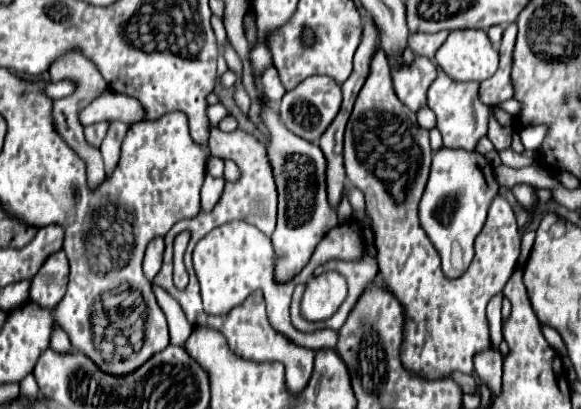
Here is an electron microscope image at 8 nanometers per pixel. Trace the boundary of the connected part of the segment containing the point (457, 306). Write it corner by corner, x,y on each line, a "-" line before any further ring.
379,45
373,53
373,59
369,63
369,75
367,81
355,101
351,119
347,123
345,131
345,171
347,181
361,189
365,195
365,209
371,217
371,227
375,233
375,245
377,245
377,261
379,261
379,275
383,277
387,289
393,293
393,297
403,305
403,345
401,345
401,363
403,367
417,377
423,379
443,379
445,375
459,371
459,373
473,373
473,357
485,349
491,347
489,337
489,325
485,317
485,307
489,299
497,293
501,293
503,285
507,283
509,275
517,267
519,257
519,245
521,235
517,229
517,221
513,215
511,205
499,195
497,201
491,203
487,223
477,235
477,253
469,265
469,269
459,279
447,279
441,271
441,257
429,237
421,231
419,219
417,219
417,207
429,177
431,167
431,145
429,145
429,131
419,127
417,115
405,107
399,97
395,95
393,81
391,81
391,69
389,59

